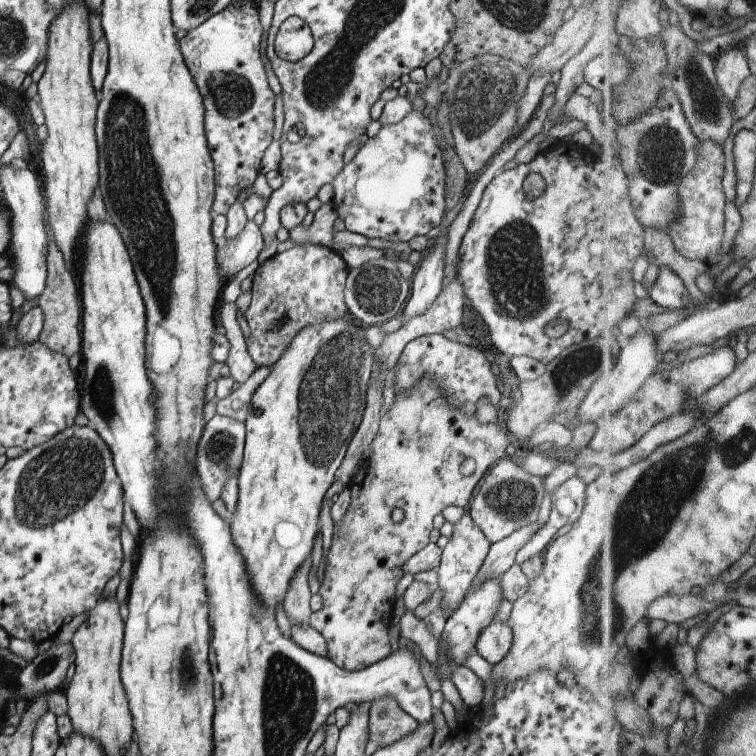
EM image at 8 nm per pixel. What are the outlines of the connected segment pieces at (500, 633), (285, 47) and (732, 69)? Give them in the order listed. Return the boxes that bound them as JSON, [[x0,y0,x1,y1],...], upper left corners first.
[[474,620,513,665],[275,16,313,61],[717,48,754,101]]

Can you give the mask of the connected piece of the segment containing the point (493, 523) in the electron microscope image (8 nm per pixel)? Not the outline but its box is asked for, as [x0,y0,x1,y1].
[466,458,544,544]

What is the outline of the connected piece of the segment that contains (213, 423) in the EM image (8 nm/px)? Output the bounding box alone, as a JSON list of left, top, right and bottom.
[194,414,246,503]

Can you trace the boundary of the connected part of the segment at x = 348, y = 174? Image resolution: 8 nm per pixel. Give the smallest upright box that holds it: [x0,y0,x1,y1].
[330,110,446,243]

